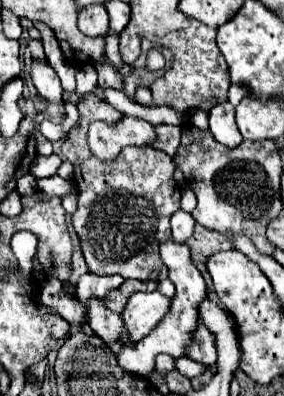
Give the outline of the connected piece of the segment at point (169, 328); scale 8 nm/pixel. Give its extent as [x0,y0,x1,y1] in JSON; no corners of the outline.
[117,241,207,377]

